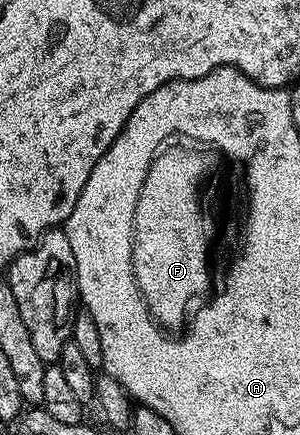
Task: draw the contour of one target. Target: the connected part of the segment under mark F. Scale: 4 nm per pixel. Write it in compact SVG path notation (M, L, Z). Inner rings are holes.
M194 153L166 154L154 166L138 206L138 277L134 281L151 317L167 330L181 329L187 323L190 303L197 296L205 297L212 288L212 281L206 277L203 256L208 226L202 226L202 218L196 206L196 184L204 167L202 157L194 156Z

